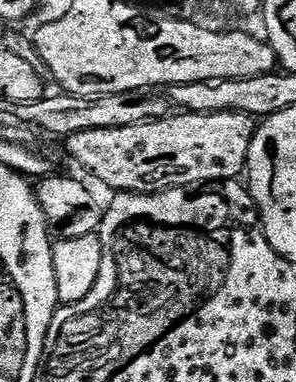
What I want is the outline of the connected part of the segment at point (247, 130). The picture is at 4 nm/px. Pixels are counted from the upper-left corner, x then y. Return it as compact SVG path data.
M218 111L208 115L192 115L190 113L175 113L166 119L154 119L148 123L125 125L117 129L85 129L85 133L73 133L66 136L67 151L88 171L96 175L107 187L112 187L115 193L150 193L153 191L167 191L171 187L195 187L196 185L210 185L225 179L239 179L244 174L247 165L247 154L257 130L256 116L246 115L241 111Z

